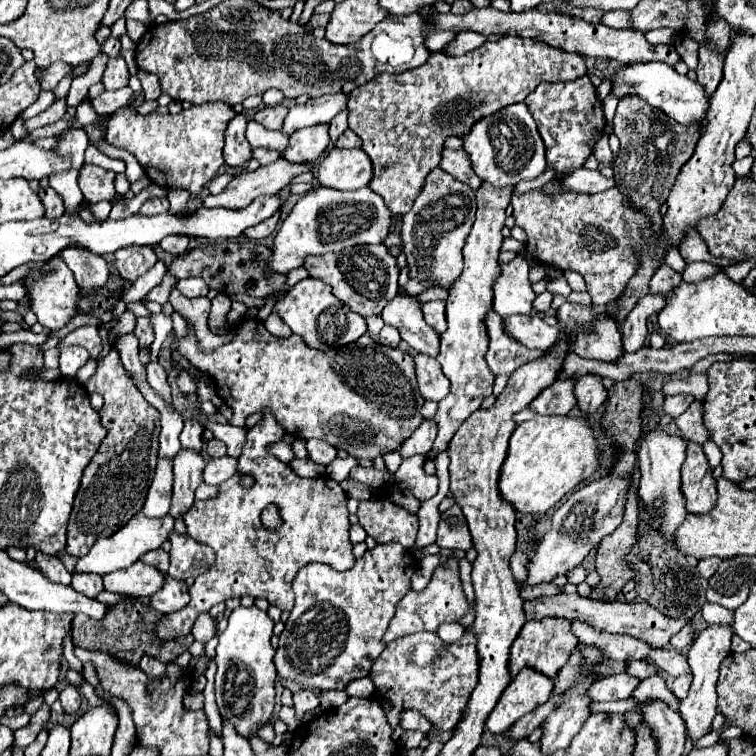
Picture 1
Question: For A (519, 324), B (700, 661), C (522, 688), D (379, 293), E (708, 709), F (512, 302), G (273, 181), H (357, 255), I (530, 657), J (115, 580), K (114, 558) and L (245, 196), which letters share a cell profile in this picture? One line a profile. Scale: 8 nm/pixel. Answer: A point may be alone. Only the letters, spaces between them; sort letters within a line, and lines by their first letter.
A
B E
C
D H
F
G L
I
J
K

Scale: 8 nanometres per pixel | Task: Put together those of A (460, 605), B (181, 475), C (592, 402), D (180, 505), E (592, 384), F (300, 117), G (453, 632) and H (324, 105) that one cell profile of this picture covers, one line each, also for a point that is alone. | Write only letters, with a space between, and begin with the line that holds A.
A
B D
C E
F H
G

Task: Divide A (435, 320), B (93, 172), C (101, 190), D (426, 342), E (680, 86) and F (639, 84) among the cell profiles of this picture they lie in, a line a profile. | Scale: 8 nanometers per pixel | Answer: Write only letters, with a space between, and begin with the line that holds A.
A
B C
D
E F

